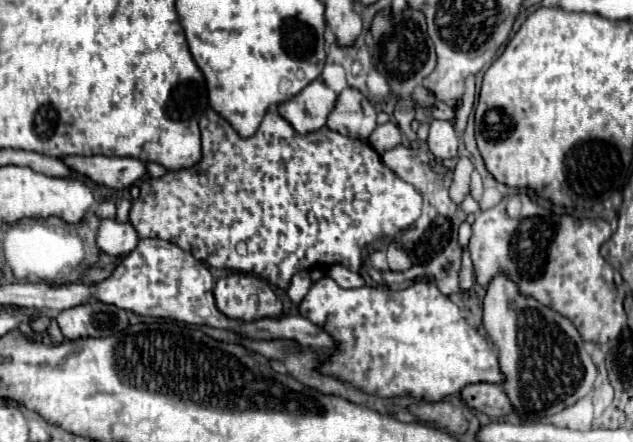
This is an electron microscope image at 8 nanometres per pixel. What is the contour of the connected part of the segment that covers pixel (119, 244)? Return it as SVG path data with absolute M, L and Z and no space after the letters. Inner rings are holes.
M102 219L96 245L108 257L124 257L128 255L138 243L138 235L130 223L118 223L114 219Z

